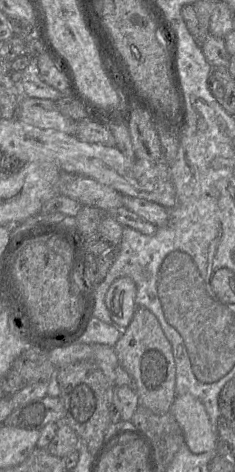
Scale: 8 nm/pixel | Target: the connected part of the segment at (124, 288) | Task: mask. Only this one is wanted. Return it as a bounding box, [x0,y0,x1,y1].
[105,277,136,328]

